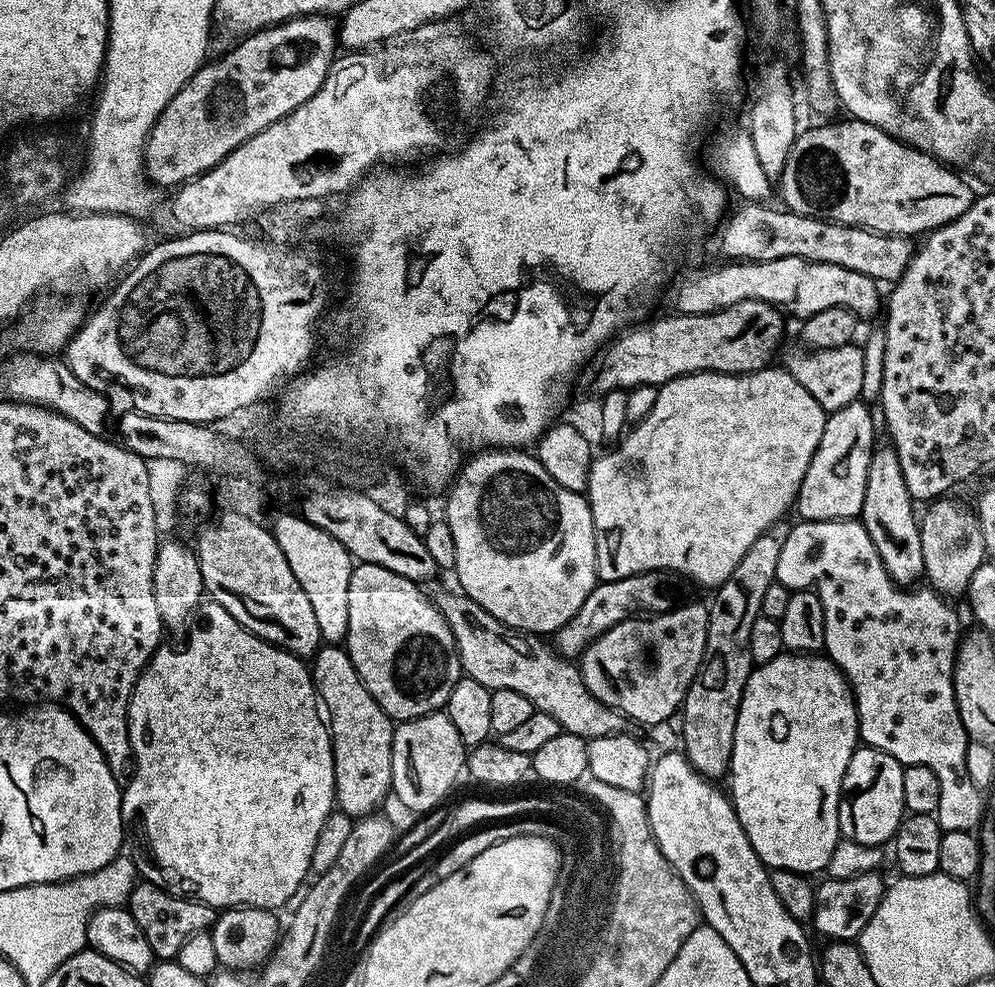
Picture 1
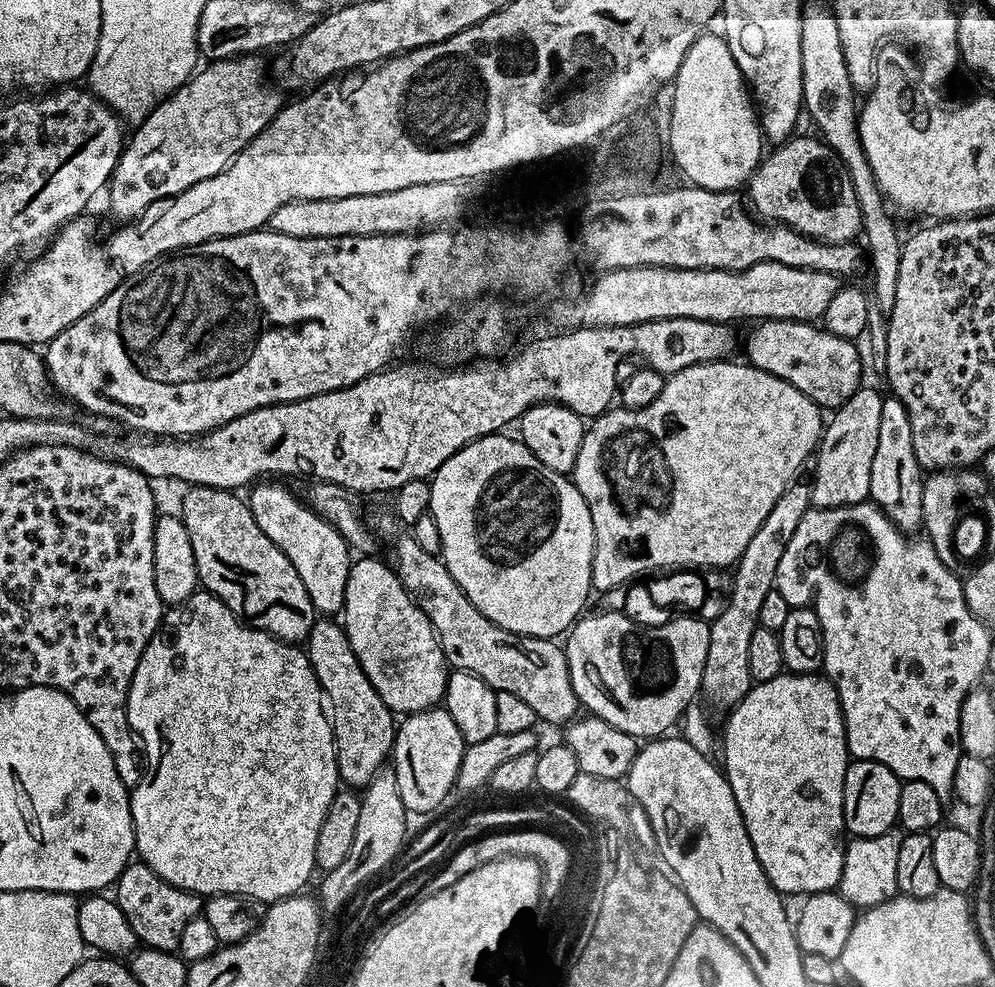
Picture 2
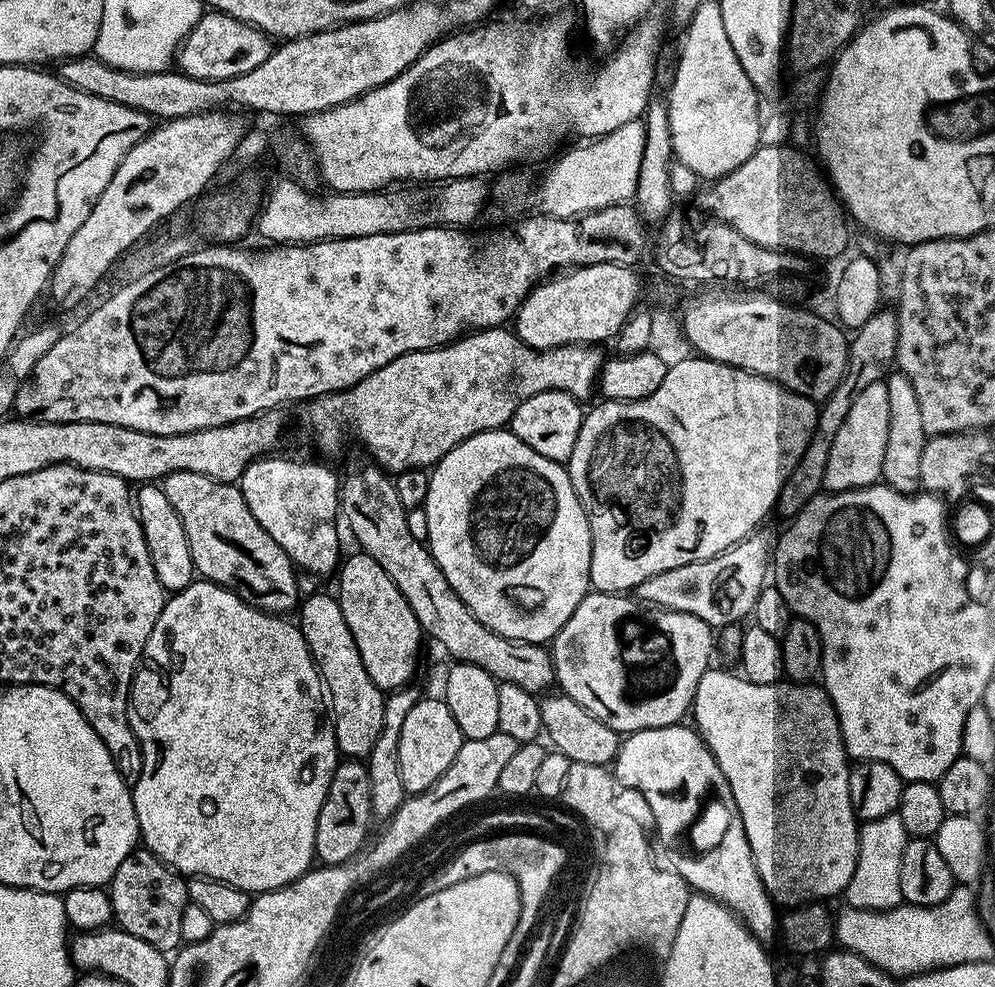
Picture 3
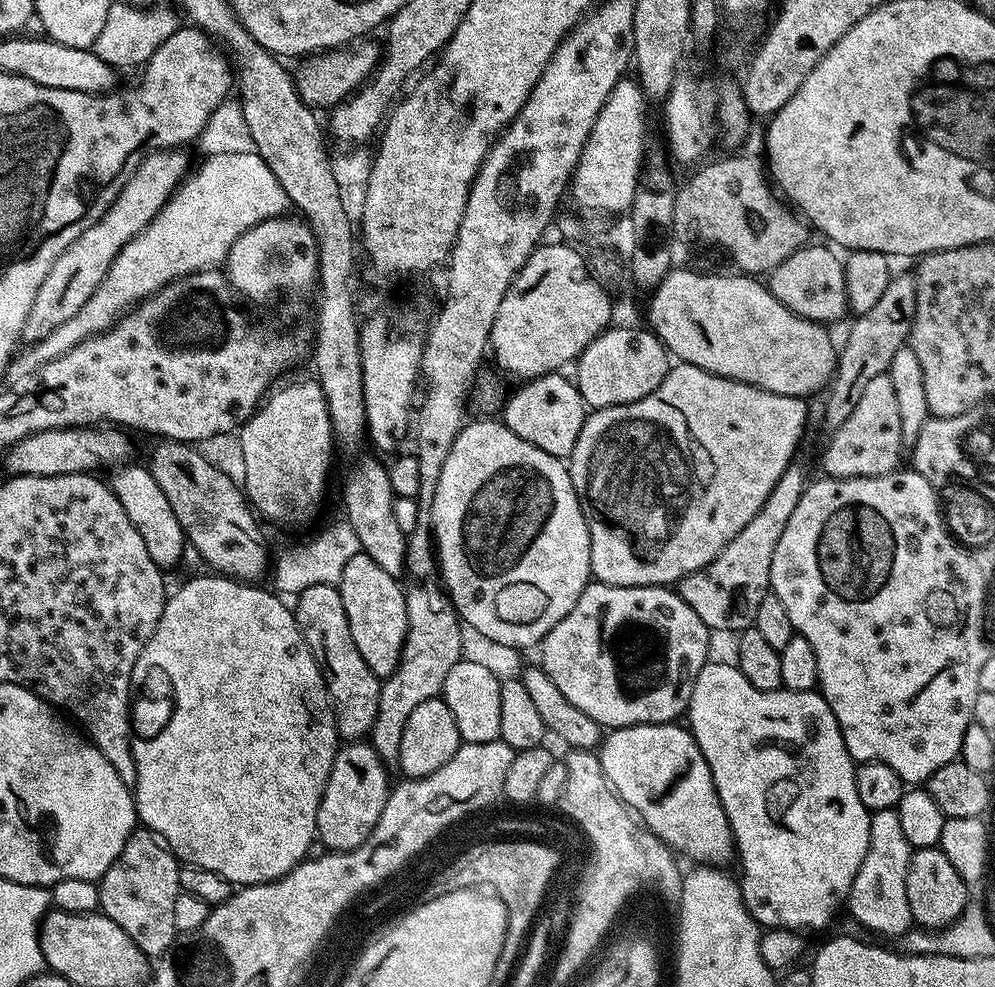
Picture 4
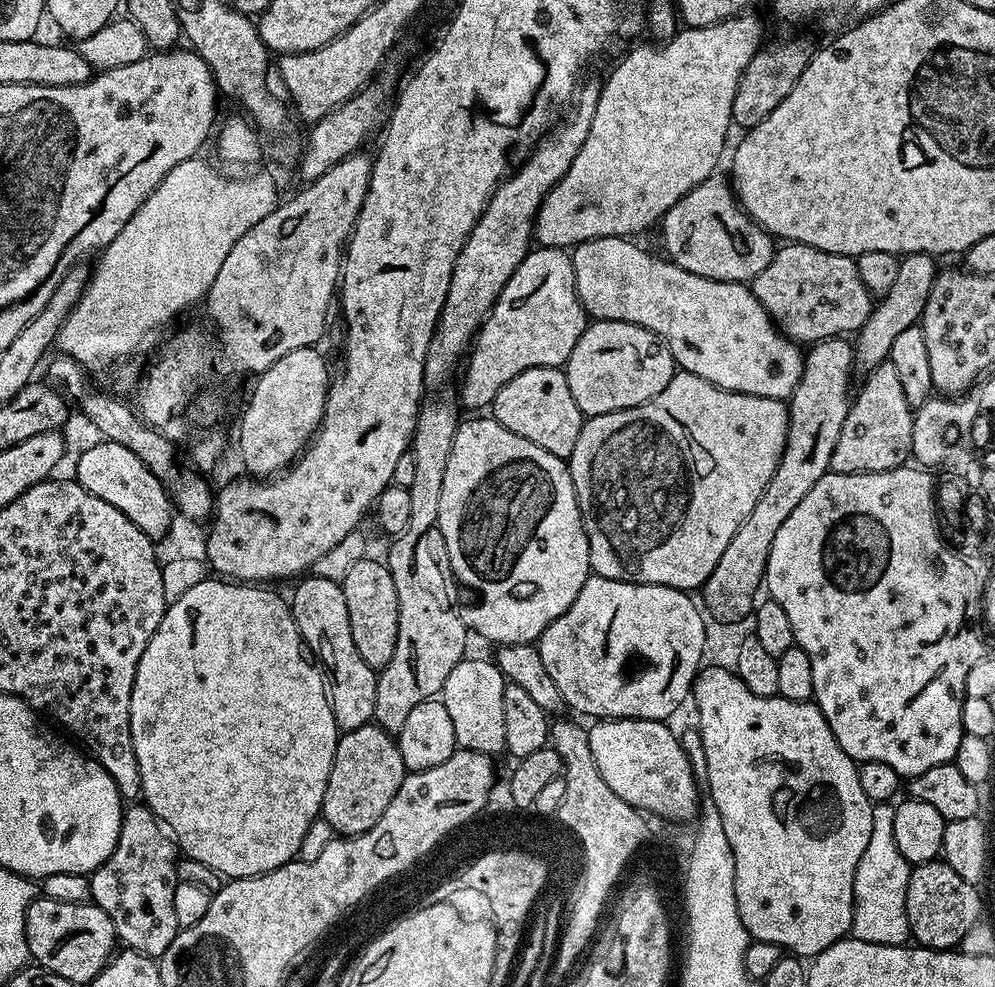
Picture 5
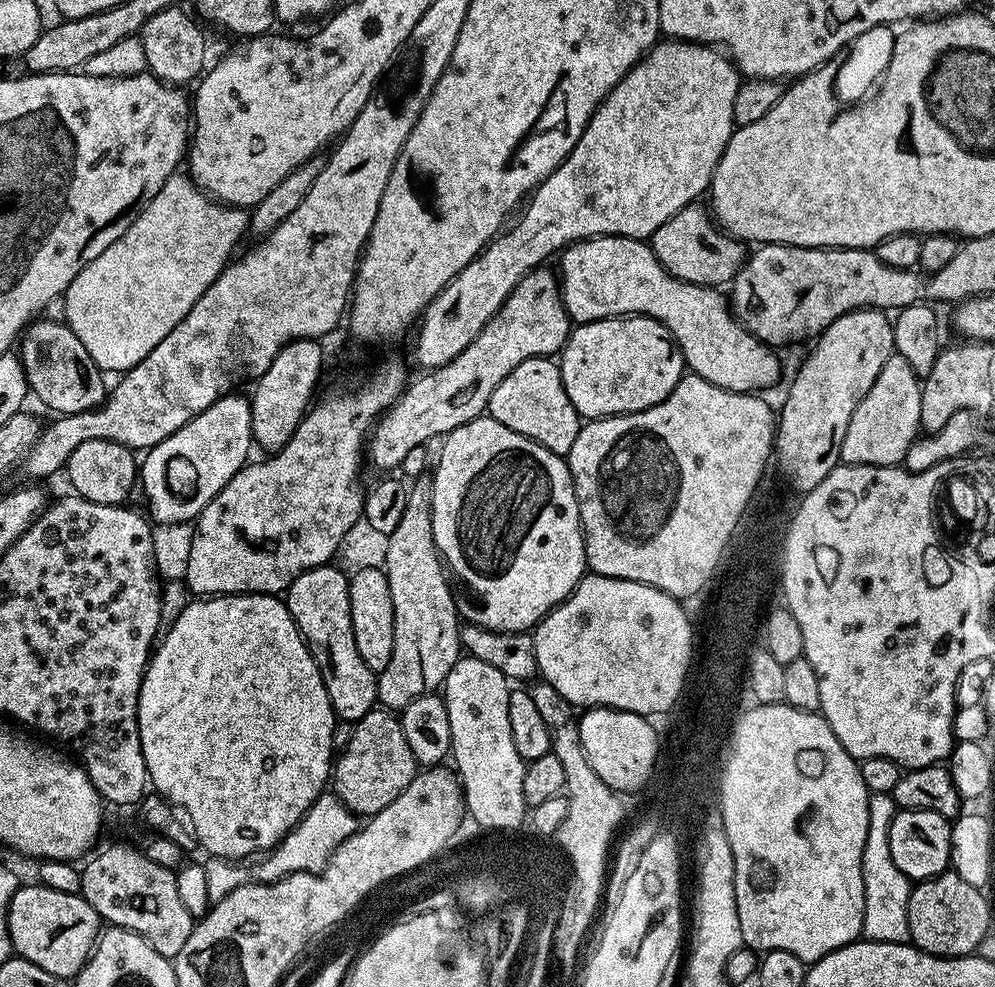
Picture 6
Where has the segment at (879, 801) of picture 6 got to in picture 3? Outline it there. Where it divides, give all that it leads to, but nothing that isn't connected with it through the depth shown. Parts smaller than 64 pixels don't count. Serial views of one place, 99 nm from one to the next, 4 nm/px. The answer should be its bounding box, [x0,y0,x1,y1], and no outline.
[842,811,909,912]

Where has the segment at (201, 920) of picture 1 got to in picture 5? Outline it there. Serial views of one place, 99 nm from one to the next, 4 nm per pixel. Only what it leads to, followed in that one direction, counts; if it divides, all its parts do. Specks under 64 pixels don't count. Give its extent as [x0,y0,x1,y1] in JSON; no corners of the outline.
[91,802,180,958]

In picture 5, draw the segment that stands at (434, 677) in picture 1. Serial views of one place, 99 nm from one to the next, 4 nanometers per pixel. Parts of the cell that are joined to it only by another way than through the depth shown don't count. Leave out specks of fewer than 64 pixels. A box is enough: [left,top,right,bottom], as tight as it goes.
[342,559,398,669]

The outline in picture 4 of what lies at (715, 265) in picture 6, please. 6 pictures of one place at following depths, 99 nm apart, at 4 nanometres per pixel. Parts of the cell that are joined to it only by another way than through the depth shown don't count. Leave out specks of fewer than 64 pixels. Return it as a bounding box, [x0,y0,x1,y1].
[672,156,810,274]

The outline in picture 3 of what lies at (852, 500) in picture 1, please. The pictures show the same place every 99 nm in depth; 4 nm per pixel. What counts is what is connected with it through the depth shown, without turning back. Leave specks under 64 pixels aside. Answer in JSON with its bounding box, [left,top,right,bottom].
[824,380,890,492]

